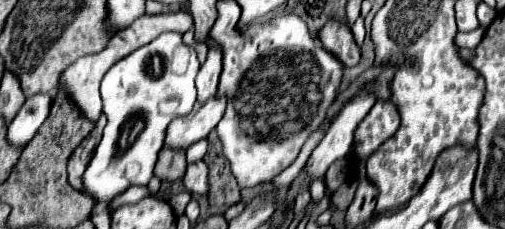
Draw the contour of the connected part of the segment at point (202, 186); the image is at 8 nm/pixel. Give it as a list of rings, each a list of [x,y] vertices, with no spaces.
[[[203,159],[197,161],[197,163],[187,163],[187,171],[185,171],[185,177],[183,177],[185,189],[189,193],[205,195],[207,193],[207,175],[209,175],[209,167]]]

